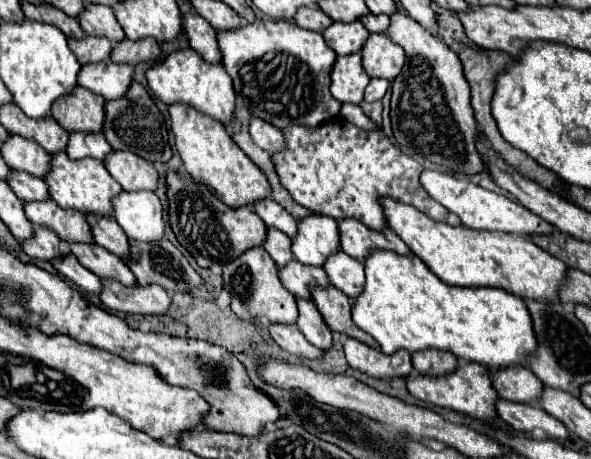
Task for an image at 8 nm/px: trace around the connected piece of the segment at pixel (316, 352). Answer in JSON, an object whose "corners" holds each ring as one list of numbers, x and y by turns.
{"corners":[[269,325,269,333,275,339,275,343,285,349,291,355,305,357,305,359,321,359,325,353,317,347,313,347,303,333,297,327,287,327,287,325]]}

